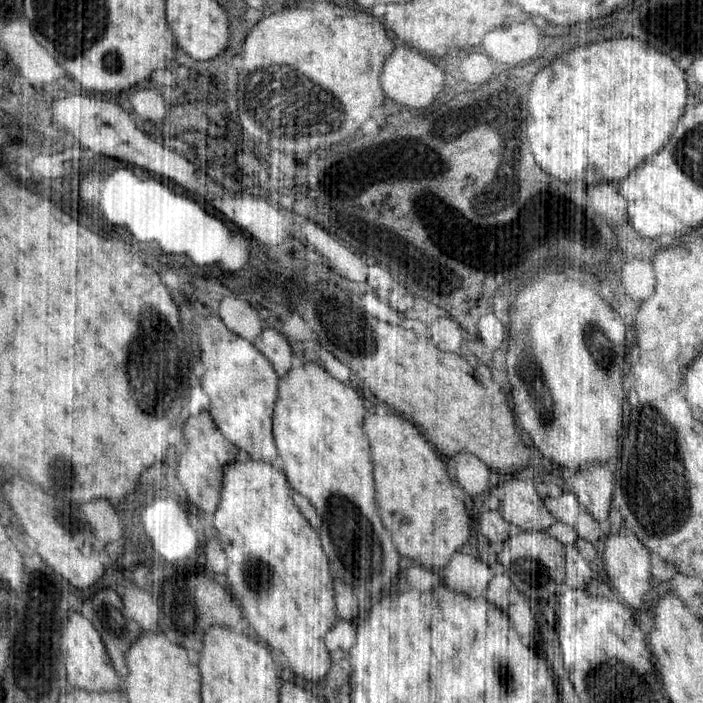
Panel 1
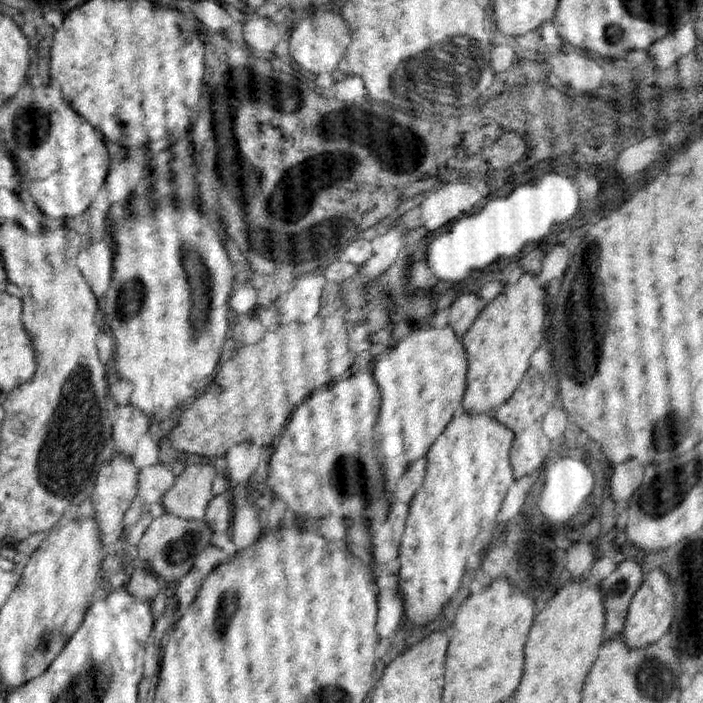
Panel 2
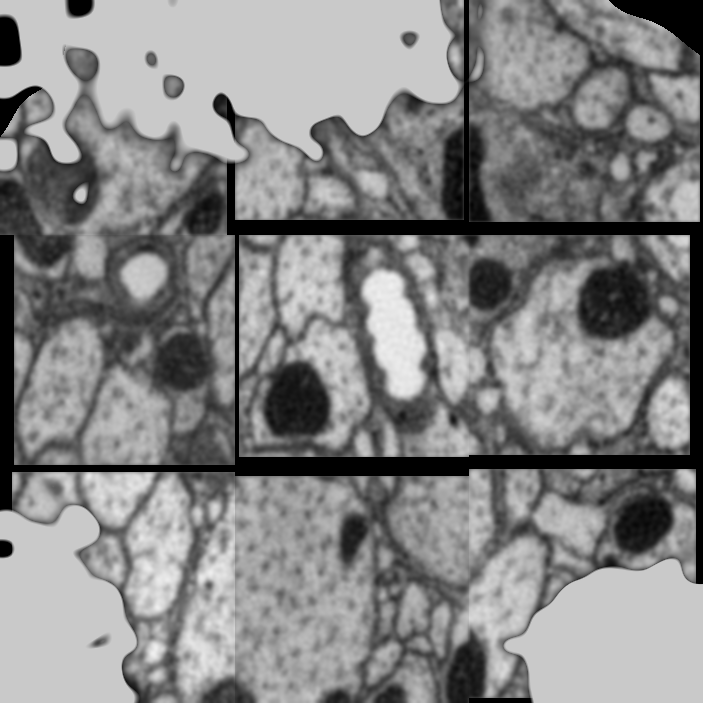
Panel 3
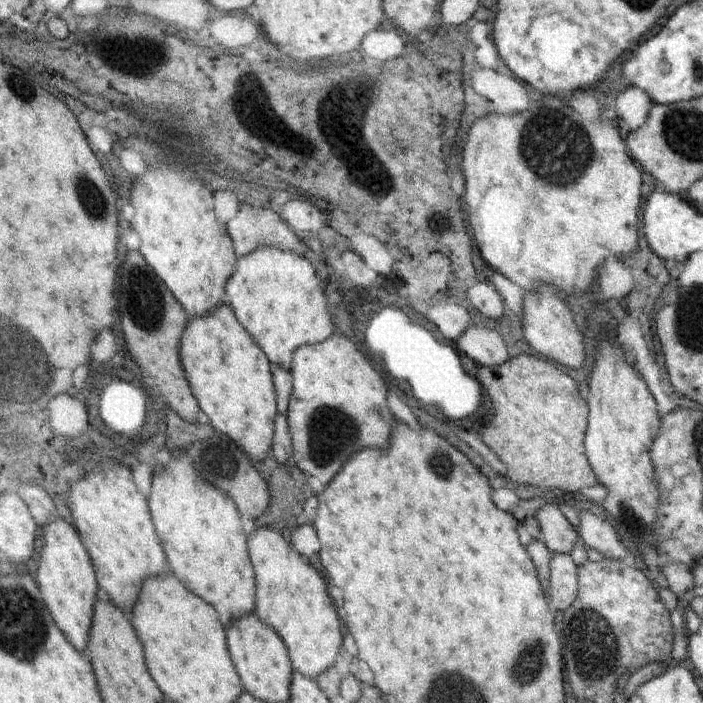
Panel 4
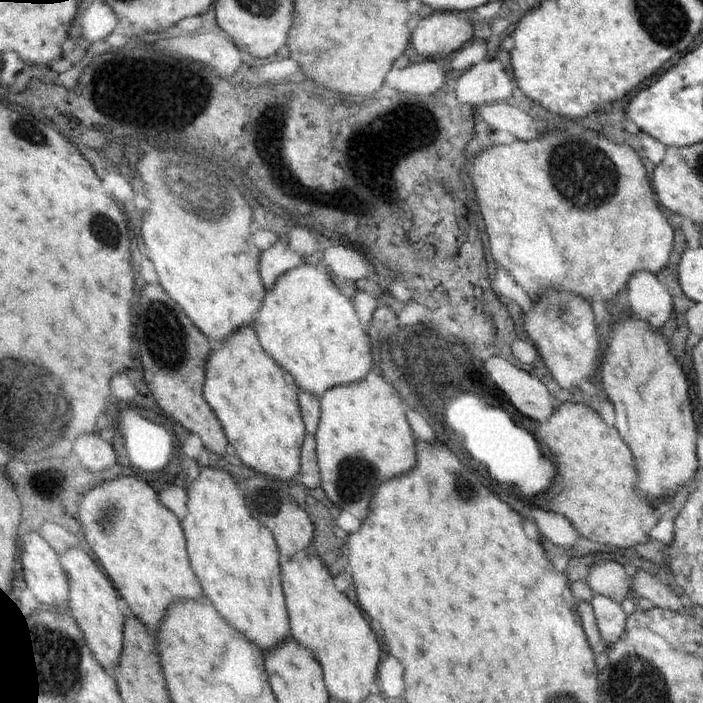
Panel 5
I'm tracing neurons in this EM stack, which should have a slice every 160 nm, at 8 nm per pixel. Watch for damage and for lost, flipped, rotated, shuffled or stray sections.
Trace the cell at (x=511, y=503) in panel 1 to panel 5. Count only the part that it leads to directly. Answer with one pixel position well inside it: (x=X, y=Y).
(x=610, y=580)

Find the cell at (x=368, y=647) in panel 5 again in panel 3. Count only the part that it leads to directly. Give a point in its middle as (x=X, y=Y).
(x=160, y=539)

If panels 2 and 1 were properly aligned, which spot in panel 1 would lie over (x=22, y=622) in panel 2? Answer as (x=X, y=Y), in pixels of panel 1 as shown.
(x=702, y=659)

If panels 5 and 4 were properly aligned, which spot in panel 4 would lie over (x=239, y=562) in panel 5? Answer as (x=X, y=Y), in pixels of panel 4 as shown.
(x=200, y=510)

